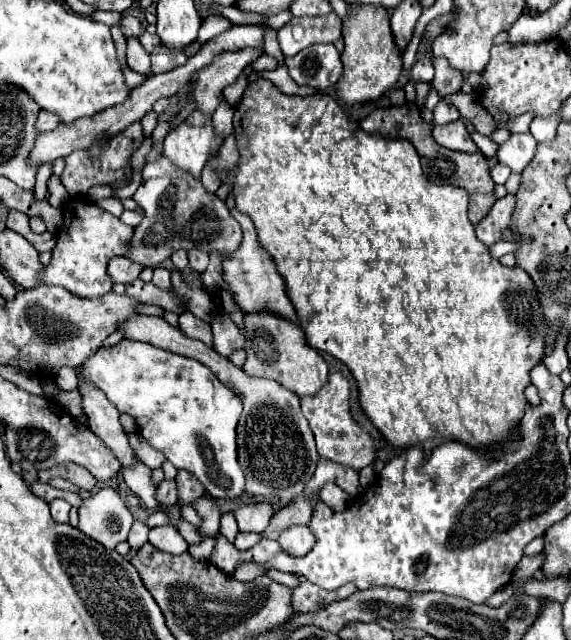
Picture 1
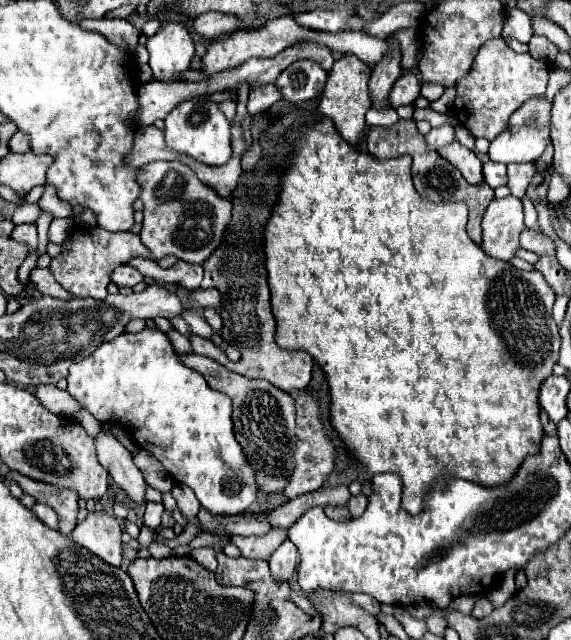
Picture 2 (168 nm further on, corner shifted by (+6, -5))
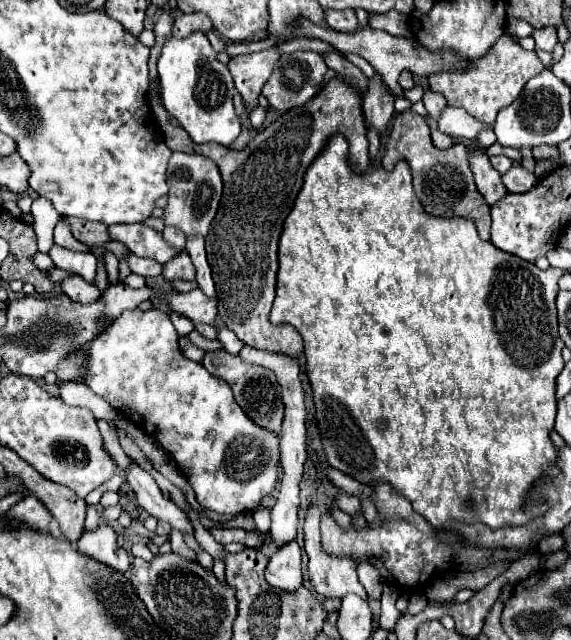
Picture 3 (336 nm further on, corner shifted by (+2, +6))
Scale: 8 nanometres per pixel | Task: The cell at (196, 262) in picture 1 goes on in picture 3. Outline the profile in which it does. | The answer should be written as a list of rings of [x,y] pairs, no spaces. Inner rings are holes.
[[[181,251],[173,261],[165,263],[165,267],[163,267],[163,277],[165,277],[165,279],[195,281],[195,267],[193,267],[191,259]]]

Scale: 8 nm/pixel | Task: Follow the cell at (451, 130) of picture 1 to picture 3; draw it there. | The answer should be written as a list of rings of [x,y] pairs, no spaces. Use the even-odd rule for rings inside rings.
[[[469,145],[469,161],[471,161],[471,171],[475,175],[475,183],[477,183],[477,189],[479,193],[485,197],[487,205],[493,207],[501,197],[505,197],[509,191],[505,189],[503,181],[501,181],[501,175],[491,167],[489,163],[489,157],[477,149],[477,147],[471,147]]]

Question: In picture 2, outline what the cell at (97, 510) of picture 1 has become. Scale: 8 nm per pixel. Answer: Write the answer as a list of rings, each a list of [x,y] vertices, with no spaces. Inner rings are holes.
[[[97,510],[97,512],[91,512],[85,520],[77,522],[77,526],[71,532],[71,538],[75,544],[97,554],[111,566],[119,566],[121,546],[123,546],[121,534],[123,530],[119,522],[111,514]]]

